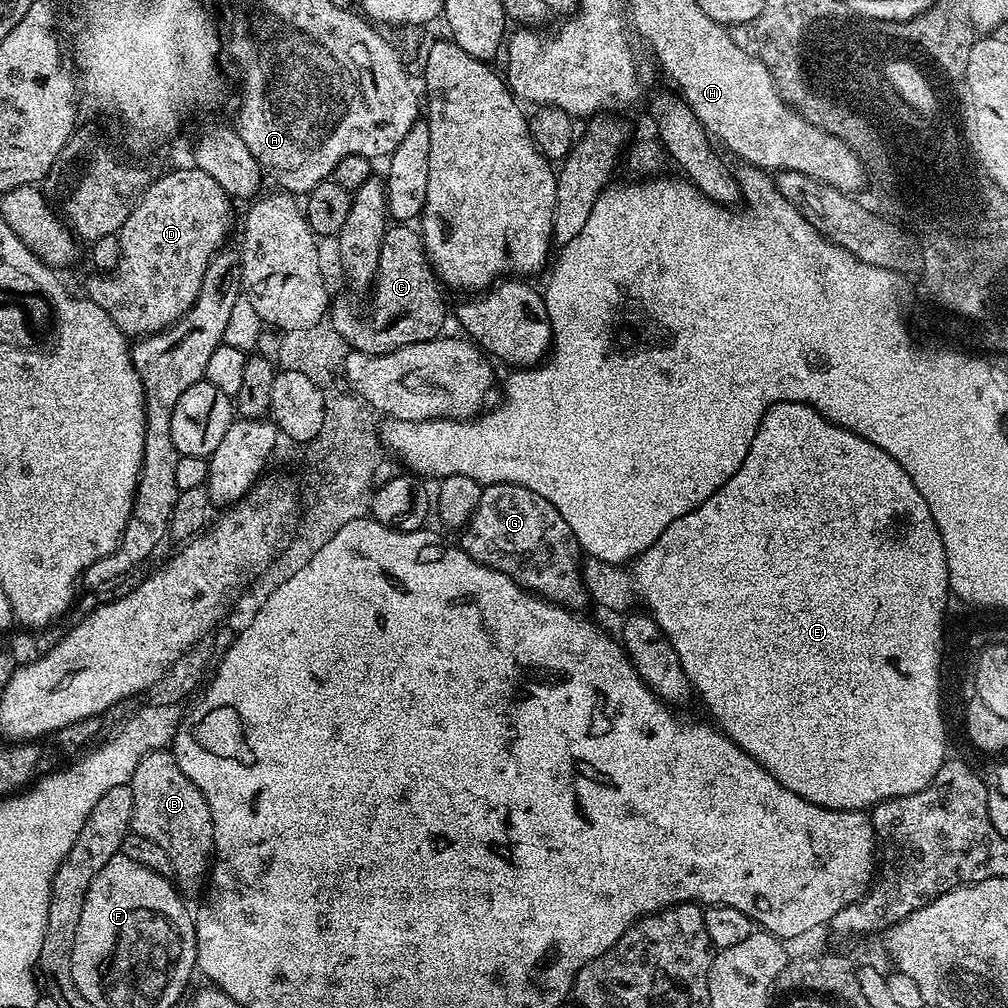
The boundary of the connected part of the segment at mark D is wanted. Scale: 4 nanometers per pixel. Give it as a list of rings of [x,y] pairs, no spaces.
[[[195,166],[153,179],[117,233],[118,260],[108,273],[87,280],[87,299],[105,310],[130,338],[163,332],[176,324],[197,300],[209,262],[228,236],[231,203],[225,188]]]

